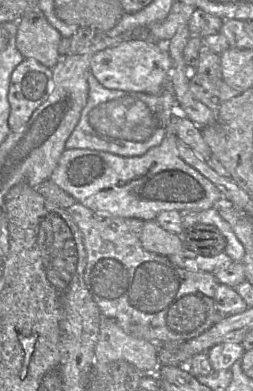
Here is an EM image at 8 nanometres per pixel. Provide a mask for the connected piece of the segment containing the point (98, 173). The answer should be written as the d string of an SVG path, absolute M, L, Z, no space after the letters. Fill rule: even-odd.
M172 117L162 143L142 156L122 157L88 149L66 149L50 180L78 203L102 216L150 221L163 211L201 212L224 202L216 186L180 158L175 151L176 138Z

